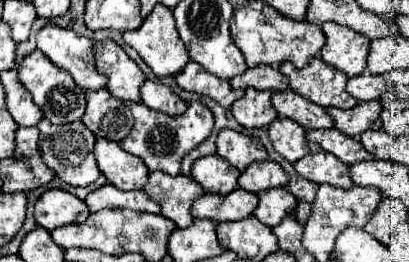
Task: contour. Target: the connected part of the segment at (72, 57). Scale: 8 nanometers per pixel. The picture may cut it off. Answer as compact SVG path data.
M48 24L38 32L38 50L56 66L70 72L74 82L84 90L106 88L106 76L102 76L94 64L94 46L94 40L56 24Z

